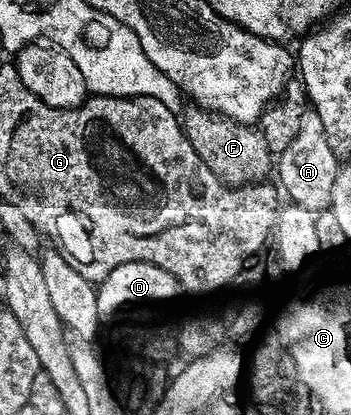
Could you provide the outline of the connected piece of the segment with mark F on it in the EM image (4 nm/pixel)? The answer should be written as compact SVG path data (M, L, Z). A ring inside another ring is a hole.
M193 105L185 107L186 115L181 115L180 125L186 131L186 138L192 148L202 154L203 160L218 173L219 178L234 184L250 184L255 180L262 180L269 170L271 173L272 151L261 128L230 118L227 114L205 105Z

